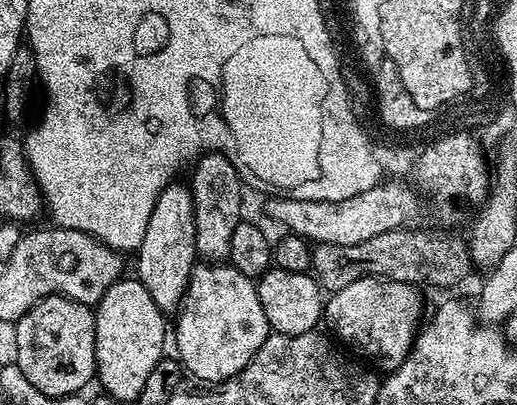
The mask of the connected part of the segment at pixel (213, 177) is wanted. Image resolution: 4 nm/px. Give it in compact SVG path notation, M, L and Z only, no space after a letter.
M205 152L194 161L195 173L189 179L191 197L195 207L195 251L204 261L223 262L229 257L229 242L233 230L241 223L243 212L243 187L239 171L233 162L220 152Z

